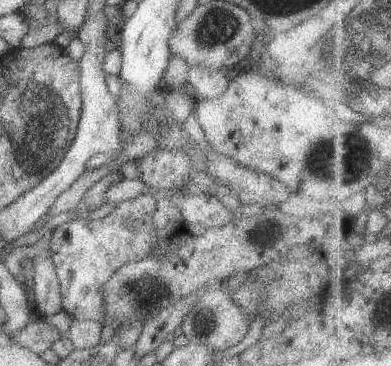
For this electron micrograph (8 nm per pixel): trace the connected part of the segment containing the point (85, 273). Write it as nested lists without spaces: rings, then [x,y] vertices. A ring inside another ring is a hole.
[[[138,196],[115,204],[113,211],[101,219],[72,219],[53,230],[50,240],[50,259],[58,277],[62,311],[77,320],[92,320],[102,327],[105,325],[103,323],[105,313],[103,313],[103,305],[101,305],[103,301],[101,301],[101,293],[99,293],[101,283],[105,283],[115,269],[121,268],[131,261],[136,263],[139,259],[149,255],[151,245],[155,243],[156,231],[152,221],[155,209],[156,200],[152,196]]]

